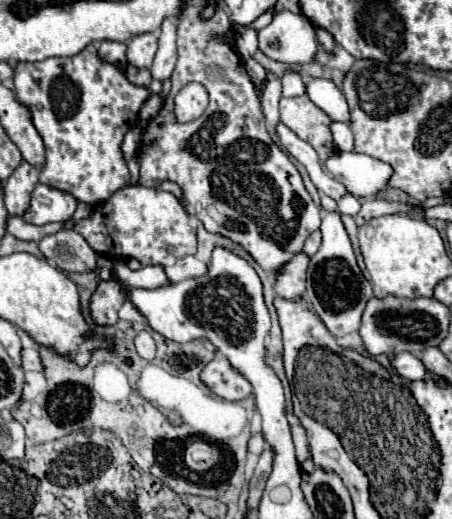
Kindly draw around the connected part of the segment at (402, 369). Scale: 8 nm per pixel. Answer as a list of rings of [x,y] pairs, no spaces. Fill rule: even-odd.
[[[412,353],[390,355],[390,363],[396,369],[396,373],[400,377],[404,377],[406,381],[420,381],[426,375],[426,369],[422,367],[422,361]]]

